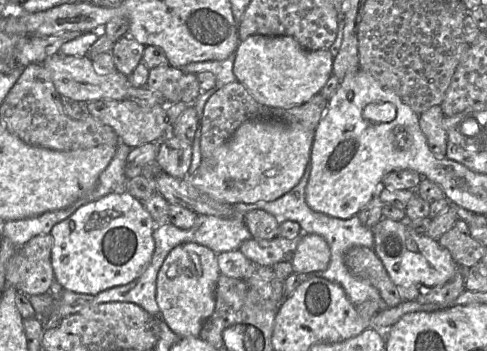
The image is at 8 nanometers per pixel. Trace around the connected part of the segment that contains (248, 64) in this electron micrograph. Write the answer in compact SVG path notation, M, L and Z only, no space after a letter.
M251 35L240 42L235 53L234 75L237 81L245 86L258 103L267 107L288 109L306 103L320 93L333 74L333 57L329 49L307 50L291 36Z

